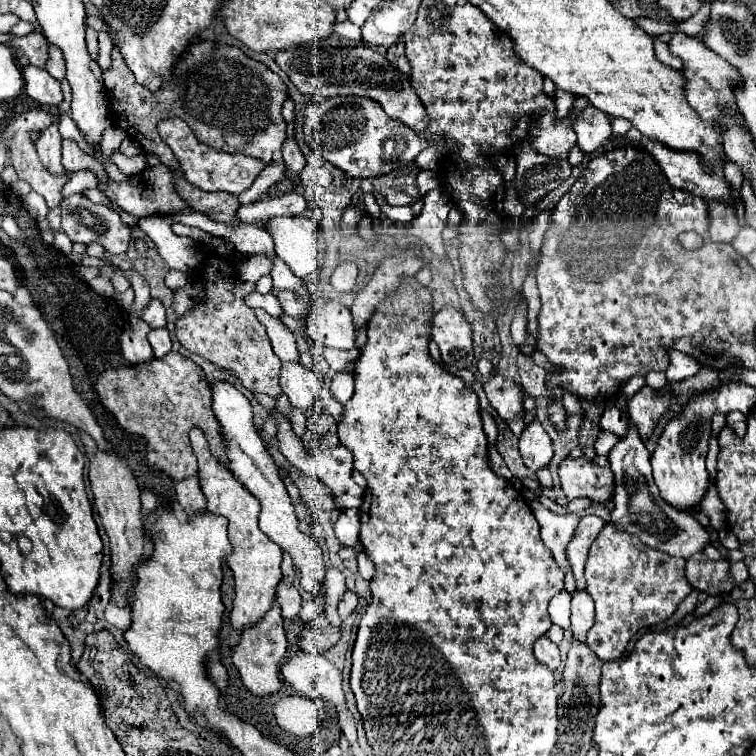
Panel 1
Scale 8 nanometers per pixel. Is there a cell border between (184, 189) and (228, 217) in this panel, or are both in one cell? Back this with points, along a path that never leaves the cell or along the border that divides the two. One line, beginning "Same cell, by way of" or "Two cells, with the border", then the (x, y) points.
Same cell, by way of (203, 207), (220, 216)

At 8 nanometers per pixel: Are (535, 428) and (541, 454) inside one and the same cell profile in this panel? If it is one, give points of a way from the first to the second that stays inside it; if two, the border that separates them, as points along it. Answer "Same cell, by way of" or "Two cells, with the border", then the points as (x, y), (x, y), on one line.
Same cell, by way of (543, 441)

